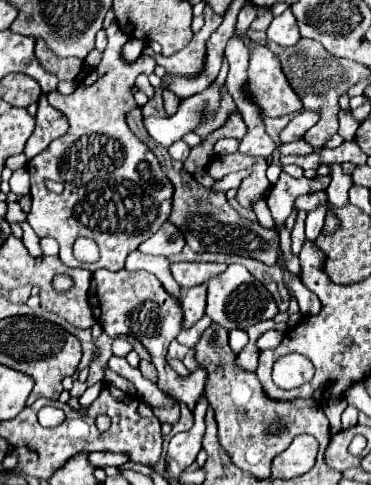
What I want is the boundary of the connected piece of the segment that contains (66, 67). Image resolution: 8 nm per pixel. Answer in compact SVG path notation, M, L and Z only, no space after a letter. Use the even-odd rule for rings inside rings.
M36 39L36 57L38 57L40 65L42 65L48 73L56 75L60 81L74 81L76 75L82 71L82 63L84 63L84 61L78 59L78 57L68 57L68 59L56 57L56 55L46 47L46 43L44 43L42 39Z

